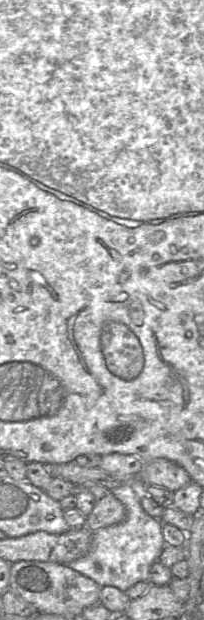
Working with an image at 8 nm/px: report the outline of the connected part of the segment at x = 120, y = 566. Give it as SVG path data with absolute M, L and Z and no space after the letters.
M122 483L110 491L125 506L126 519L93 532L88 553L67 565L100 587L113 586L125 592L134 584L149 580L150 567L158 560L166 543L162 535L163 523L147 514L140 505L142 491L137 483Z

